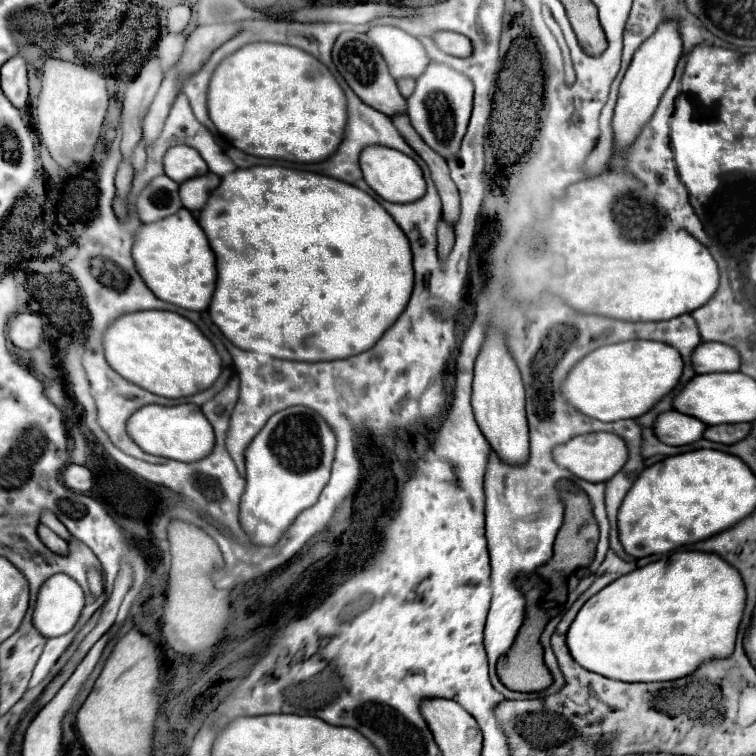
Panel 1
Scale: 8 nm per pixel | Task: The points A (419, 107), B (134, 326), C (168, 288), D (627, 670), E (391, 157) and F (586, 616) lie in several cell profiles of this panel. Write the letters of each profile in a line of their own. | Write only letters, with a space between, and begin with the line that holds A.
A
B
C
D F
E

